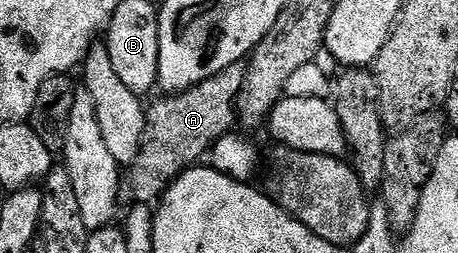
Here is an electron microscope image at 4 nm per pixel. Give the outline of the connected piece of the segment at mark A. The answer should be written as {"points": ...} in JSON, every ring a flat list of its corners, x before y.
{"points":[[234,65,217,75,204,79,190,91,161,97,153,108,144,112,145,131,141,134,141,149,133,162,128,164,123,182,119,187,122,200,133,203,152,204,165,194,174,179,182,171,194,166,201,154,208,152,222,135,230,132,237,119,237,94,241,92,241,80,245,77,245,67]]}

